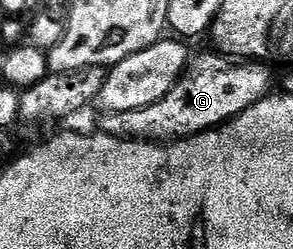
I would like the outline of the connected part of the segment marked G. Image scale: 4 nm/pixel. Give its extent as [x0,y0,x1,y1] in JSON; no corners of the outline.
[97,52,274,144]

